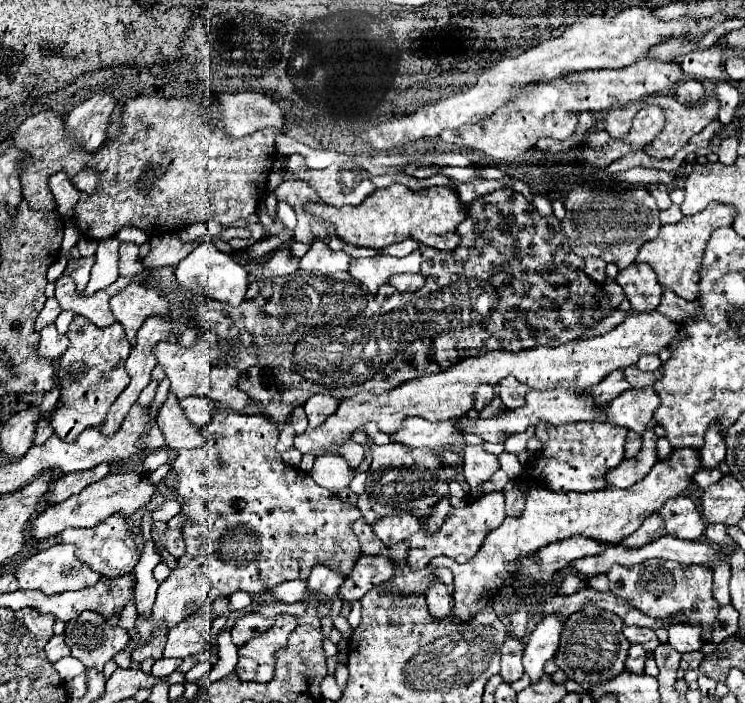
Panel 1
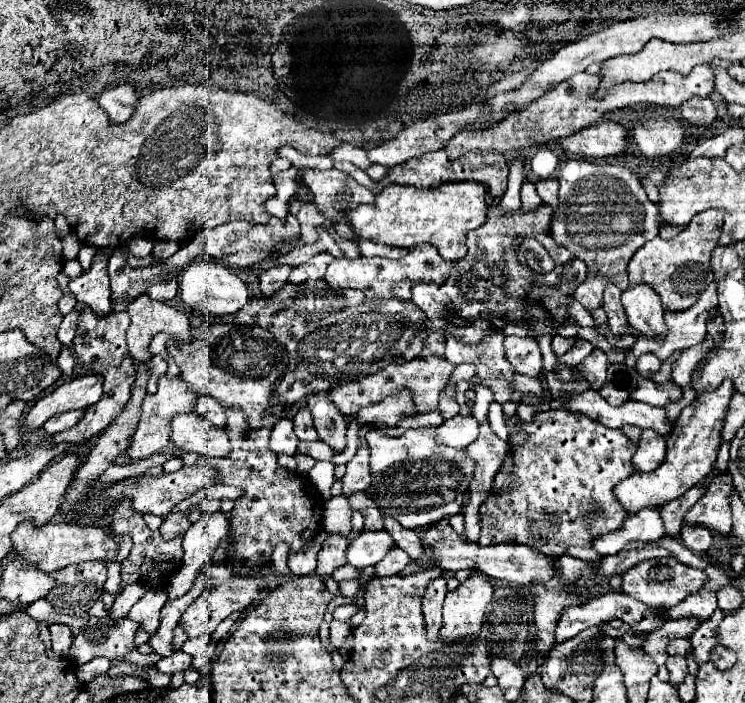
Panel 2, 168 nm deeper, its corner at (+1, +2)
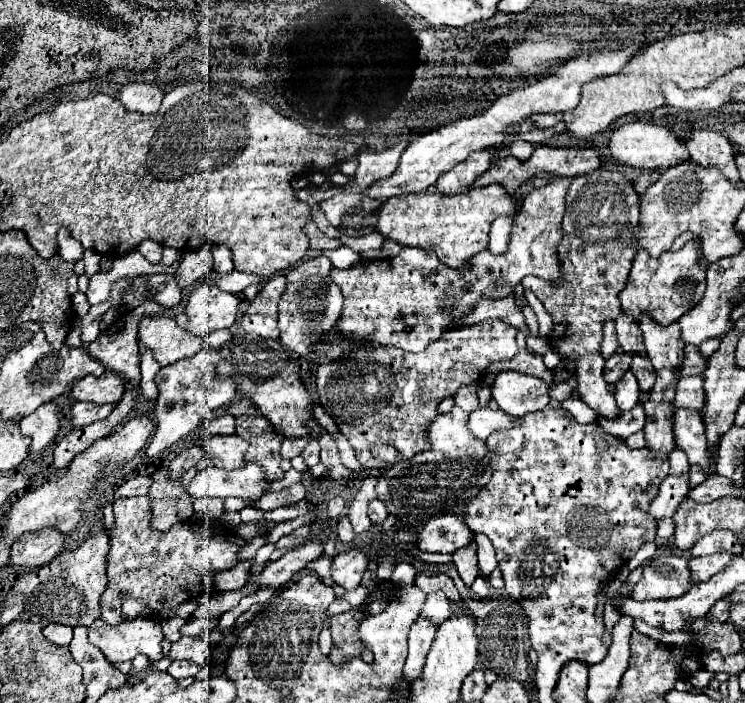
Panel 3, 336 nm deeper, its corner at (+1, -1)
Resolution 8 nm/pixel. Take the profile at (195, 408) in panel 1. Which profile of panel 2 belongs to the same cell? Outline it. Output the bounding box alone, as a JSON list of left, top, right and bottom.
[195,396,227,428]

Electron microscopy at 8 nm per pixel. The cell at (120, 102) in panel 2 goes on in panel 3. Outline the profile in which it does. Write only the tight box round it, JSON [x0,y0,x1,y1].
[119,83,163,115]

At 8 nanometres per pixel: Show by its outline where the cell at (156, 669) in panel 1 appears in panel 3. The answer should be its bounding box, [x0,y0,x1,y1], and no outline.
[167,661,199,679]

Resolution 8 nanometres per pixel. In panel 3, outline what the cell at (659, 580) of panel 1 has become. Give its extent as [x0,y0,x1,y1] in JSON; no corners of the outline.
[631,551,689,601]

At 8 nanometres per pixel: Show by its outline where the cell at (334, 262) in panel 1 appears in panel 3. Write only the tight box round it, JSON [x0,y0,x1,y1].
[279,255,343,357]

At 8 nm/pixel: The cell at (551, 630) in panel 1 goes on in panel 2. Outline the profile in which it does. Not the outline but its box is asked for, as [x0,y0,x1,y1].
[555,592,667,644]

